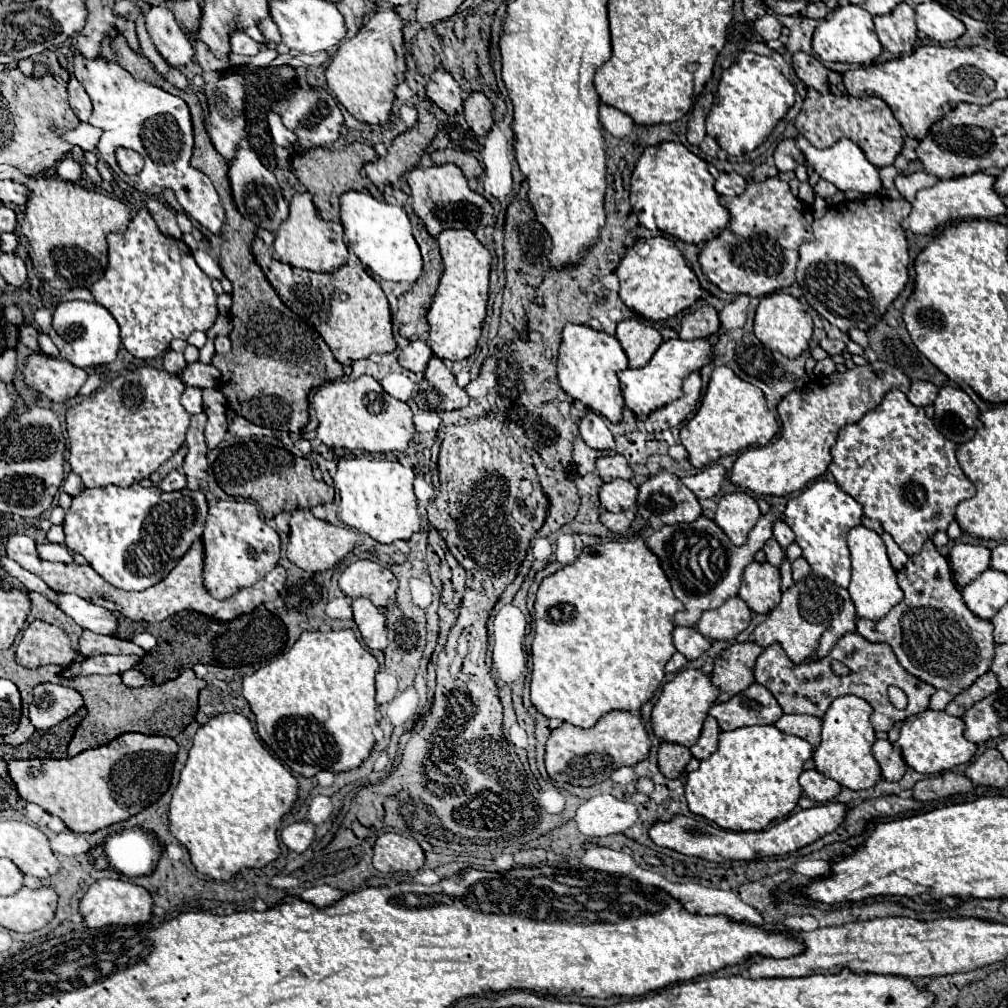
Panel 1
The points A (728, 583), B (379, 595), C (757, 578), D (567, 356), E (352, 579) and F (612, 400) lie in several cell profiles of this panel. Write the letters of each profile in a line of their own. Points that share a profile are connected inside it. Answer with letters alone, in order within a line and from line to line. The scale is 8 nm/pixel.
A
B E
C
D F

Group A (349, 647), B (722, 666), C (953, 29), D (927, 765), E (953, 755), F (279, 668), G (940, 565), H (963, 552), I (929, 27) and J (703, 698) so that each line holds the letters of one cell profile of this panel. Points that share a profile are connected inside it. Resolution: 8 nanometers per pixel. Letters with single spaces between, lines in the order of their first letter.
A F
B
C I
D E
G
H
J

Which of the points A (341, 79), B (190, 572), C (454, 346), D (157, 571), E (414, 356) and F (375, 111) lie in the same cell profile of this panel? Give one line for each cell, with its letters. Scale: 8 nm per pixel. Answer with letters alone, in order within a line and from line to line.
A F
B
C
D
E

